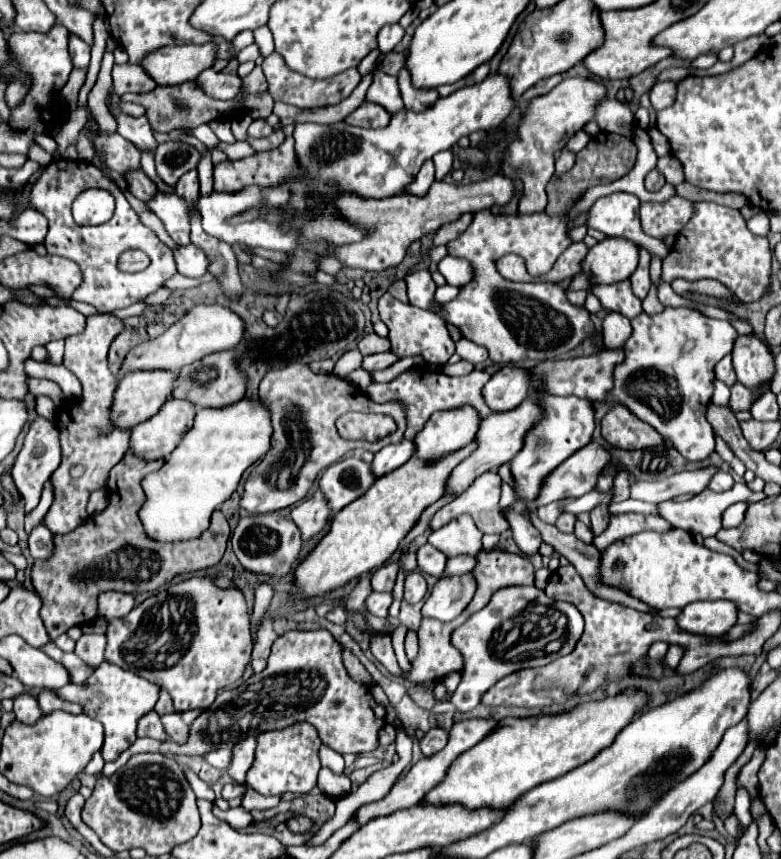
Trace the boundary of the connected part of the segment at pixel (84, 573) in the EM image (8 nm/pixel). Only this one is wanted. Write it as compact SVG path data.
M128 452L110 472L110 502L106 510L90 516L76 530L54 536L54 550L48 560L34 560L32 586L42 598L40 616L52 640L68 632L68 628L72 626L92 622L96 618L96 598L104 590L136 594L154 592L178 574L190 574L214 566L222 560L230 526L220 510L212 514L208 532L204 532L196 540L164 544L148 540L148 536L144 536L142 524L138 520L138 508L144 502L140 480L146 474L156 472L162 464L162 458L148 462Z

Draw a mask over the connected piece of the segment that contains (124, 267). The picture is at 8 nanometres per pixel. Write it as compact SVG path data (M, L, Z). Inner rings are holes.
M126 250L119 257L117 267L122 272L140 272L140 270L148 268L148 264L150 264L150 260L148 260L148 256L144 252Z

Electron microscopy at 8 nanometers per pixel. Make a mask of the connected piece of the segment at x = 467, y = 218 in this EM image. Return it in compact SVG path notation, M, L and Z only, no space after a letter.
M464 214L460 220L456 220L452 224L444 224L444 228L440 228L434 234L434 244L440 246L440 244L448 244L448 242L456 240L470 224L472 224L472 214Z

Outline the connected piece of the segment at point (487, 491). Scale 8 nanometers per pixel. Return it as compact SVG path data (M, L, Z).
M484 472L470 484L470 488L464 494L460 494L456 500L452 500L434 514L430 528L438 530L444 524L448 524L448 520L460 514L470 514L482 534L506 532L508 520L500 514L498 506L500 484L502 480L496 472Z

